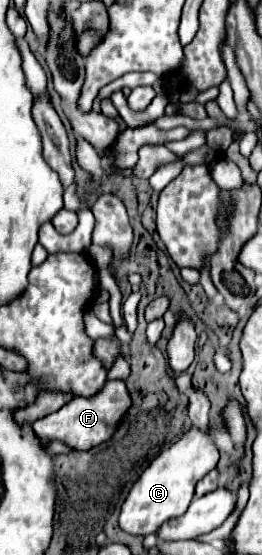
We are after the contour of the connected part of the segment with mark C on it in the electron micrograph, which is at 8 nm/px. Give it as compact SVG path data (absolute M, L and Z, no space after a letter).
M212 425L212 431L196 431L194 427L180 439L176 441L170 449L162 451L146 469L144 473L136 479L132 489L128 491L120 515L118 515L118 525L122 531L130 535L150 535L160 529L160 525L172 517L180 517L192 497L194 497L194 487L196 483L210 473L216 463L218 463L218 449L214 445L214 431L216 427Z

